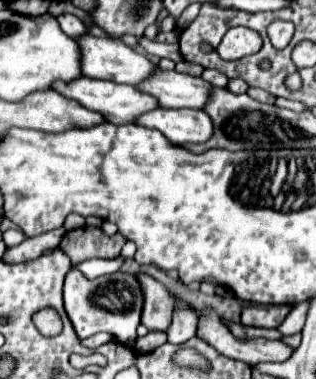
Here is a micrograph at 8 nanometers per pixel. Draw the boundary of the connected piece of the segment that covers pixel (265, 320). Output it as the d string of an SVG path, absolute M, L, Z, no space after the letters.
M278 304L270 308L254 308L244 306L240 314L240 322L244 326L258 326L258 328L278 328L288 312L292 310L292 304Z

